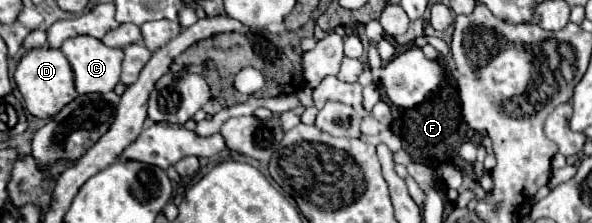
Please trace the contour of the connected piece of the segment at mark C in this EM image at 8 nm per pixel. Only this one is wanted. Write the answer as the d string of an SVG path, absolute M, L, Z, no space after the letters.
M75 36L63 42L61 52L71 64L79 94L111 92L117 86L123 50L109 48L91 36Z

